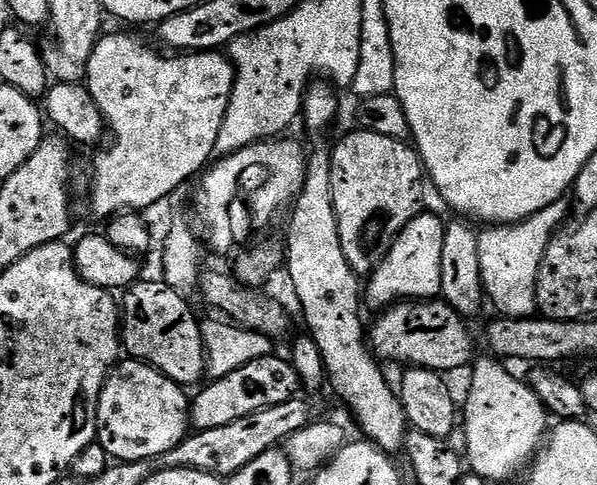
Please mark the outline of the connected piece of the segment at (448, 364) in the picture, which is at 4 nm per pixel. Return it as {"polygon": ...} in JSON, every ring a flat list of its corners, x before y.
{"polygon":[[399,302,383,311,368,332,368,344,379,361,395,360,401,366,431,368,451,374,475,359,474,340,467,321,445,302]]}

